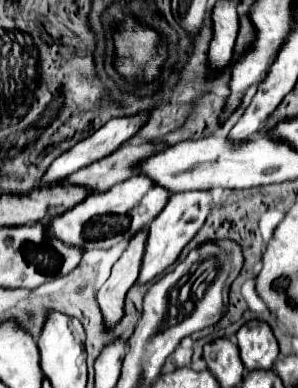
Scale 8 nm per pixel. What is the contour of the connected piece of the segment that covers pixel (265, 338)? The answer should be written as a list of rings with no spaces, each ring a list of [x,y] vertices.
[[[251,320],[237,332],[237,344],[241,360],[249,372],[253,370],[271,370],[279,348],[271,328],[265,322]]]

